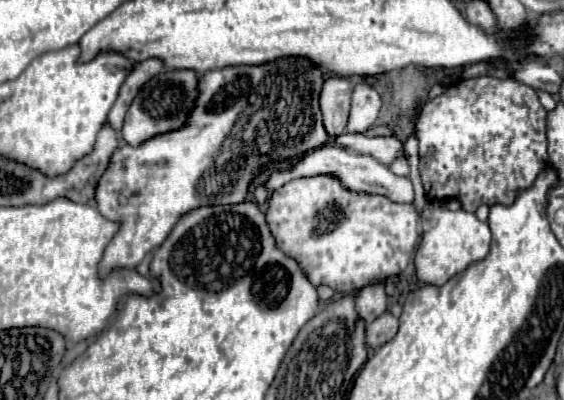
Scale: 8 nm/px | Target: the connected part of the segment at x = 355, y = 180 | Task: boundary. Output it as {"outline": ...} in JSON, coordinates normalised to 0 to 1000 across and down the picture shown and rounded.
{"outline":[[[576,363],[569,373],[548,378],[544,388],[537,388],[537,398],[523,413],[523,423],[516,428],[491,428],[477,443],[477,453],[470,458],[473,473],[495,473],[498,463],[505,463],[516,448],[527,443],[551,443],[551,438],[598,438],[612,468],[626,473],[626,478],[651,478],[651,483],[672,483],[690,493],[693,503],[704,508],[729,508],[732,503],[732,463],[722,443],[704,443],[697,438],[683,413],[668,408],[661,393],[654,388],[622,388],[594,363]]]}

